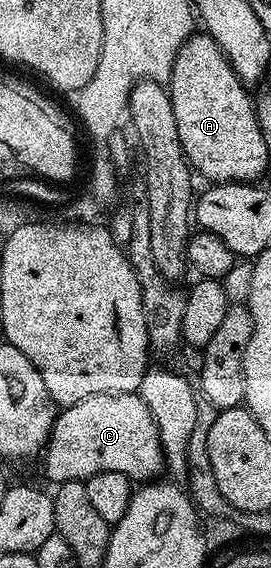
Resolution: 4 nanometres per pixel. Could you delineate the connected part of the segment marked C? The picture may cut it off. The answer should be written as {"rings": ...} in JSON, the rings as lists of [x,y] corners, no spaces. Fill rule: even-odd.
{"rings":[[[139,392],[99,393],[61,408],[57,412],[55,423],[52,424],[52,433],[48,436],[46,452],[43,457],[44,473],[52,480],[52,483],[62,481],[85,482],[89,477],[98,475],[102,471],[118,471],[122,475],[132,478],[133,482],[144,483],[149,479],[159,478],[166,469],[154,415],[147,409],[147,405],[140,397]]]}

